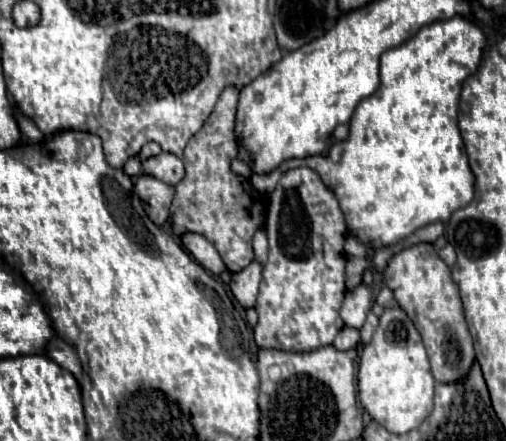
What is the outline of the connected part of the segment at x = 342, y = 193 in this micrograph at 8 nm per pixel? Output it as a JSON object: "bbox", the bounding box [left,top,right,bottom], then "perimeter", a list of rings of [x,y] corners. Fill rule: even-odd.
{"bbox":[251,17,487,247],"perimeter":[[[465,17],[425,25],[413,39],[381,55],[381,87],[357,105],[349,123],[351,135],[347,141],[335,143],[327,155],[285,161],[269,175],[251,175],[251,185],[257,191],[271,193],[287,169],[309,165],[339,199],[351,233],[359,241],[373,243],[375,247],[397,243],[431,221],[447,221],[455,209],[465,207],[473,199],[475,191],[475,177],[467,165],[467,155],[463,155],[465,145],[459,133],[457,113],[461,85],[479,69],[485,47],[487,37],[483,29],[477,29],[477,25],[465,21]]]}

